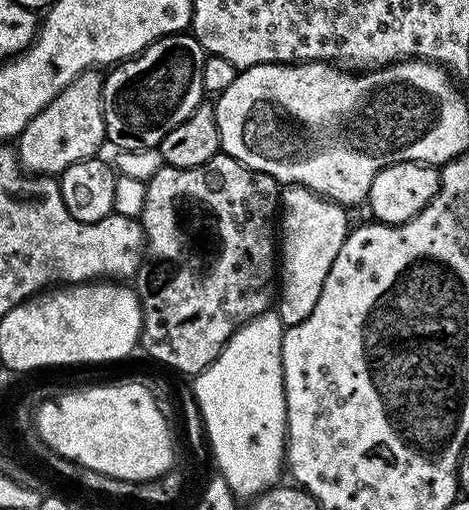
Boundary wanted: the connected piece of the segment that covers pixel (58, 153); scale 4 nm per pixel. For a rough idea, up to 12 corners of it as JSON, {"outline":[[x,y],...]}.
{"outline":[[82,72],[18,136],[18,161],[59,177],[105,146],[104,75]]}

